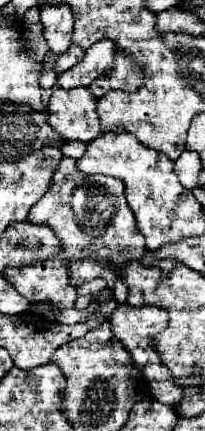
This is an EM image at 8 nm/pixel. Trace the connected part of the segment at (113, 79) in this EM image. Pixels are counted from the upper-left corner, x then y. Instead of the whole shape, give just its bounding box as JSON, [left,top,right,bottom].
[89,48,143,96]

